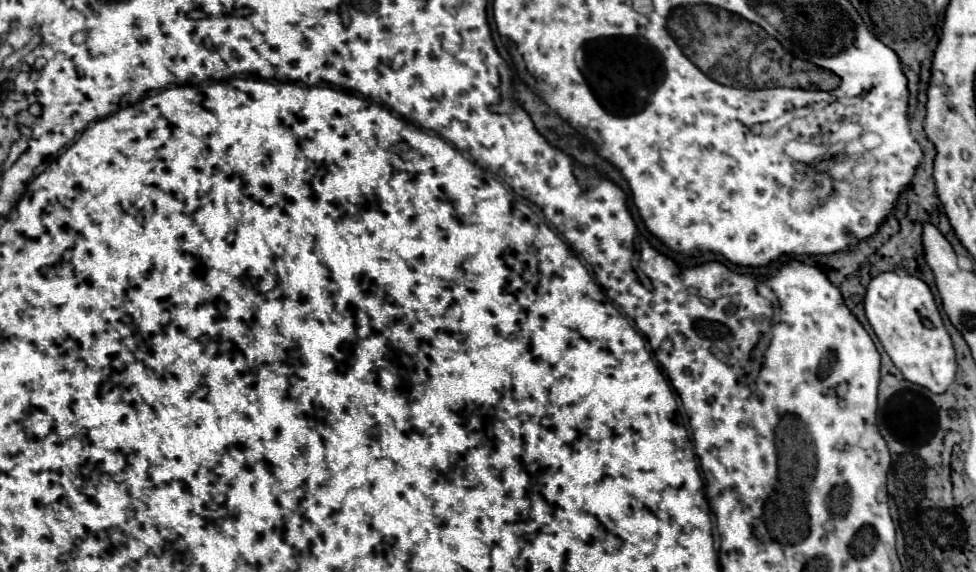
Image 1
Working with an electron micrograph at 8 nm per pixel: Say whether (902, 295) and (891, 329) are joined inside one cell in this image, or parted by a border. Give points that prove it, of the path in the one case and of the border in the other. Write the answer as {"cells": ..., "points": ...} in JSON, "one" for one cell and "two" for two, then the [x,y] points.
{"cells":"one","points":[[894,321],[890,329]]}

